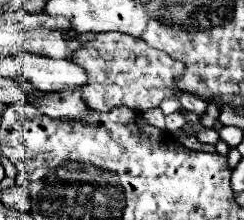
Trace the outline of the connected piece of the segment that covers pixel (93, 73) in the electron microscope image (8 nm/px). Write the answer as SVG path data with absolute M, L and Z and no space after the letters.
M120 32L78 34L84 48L76 52L74 62L88 74L88 84L82 88L82 100L96 112L110 112L114 106L128 106L136 112L156 108L164 98L178 92L174 76L184 72L184 64L172 60L166 52L146 46L140 38Z

